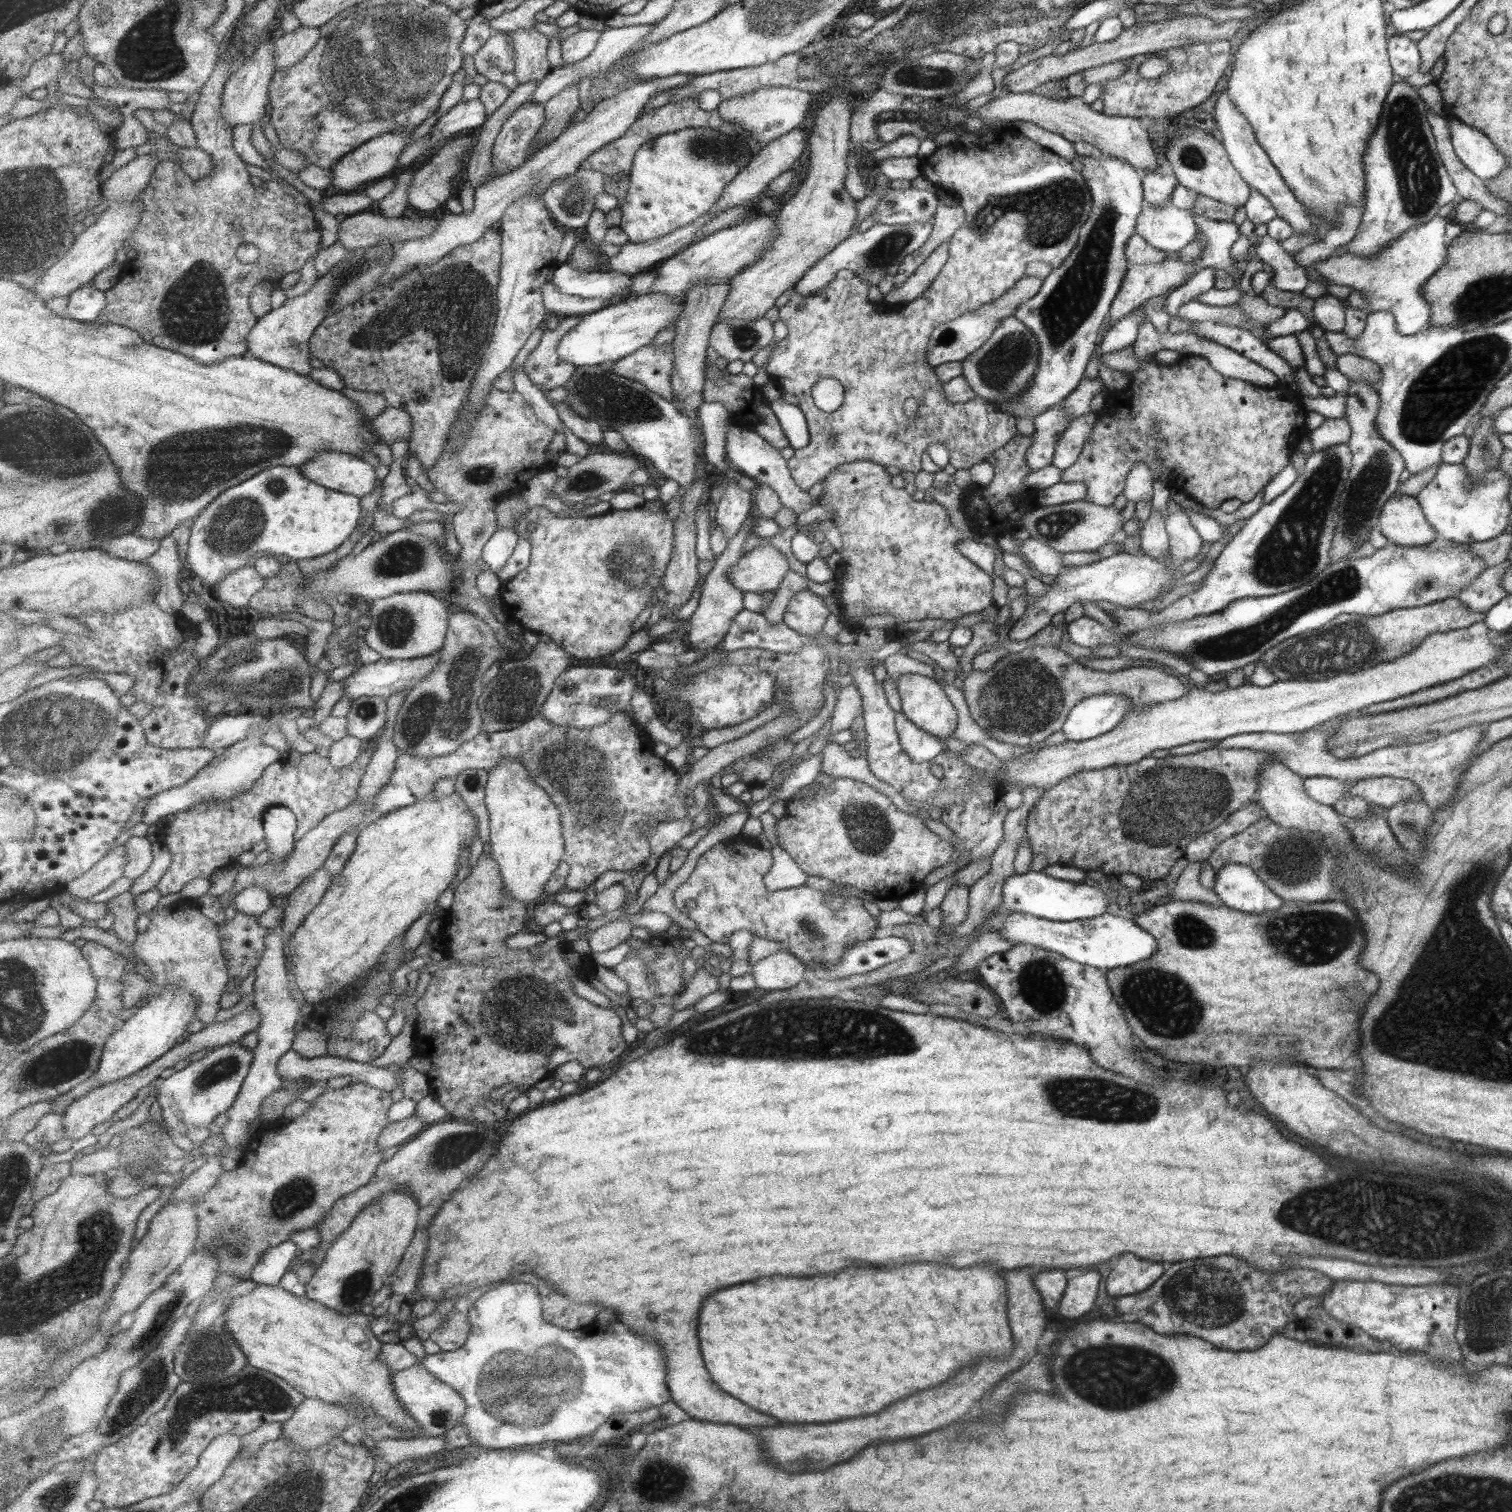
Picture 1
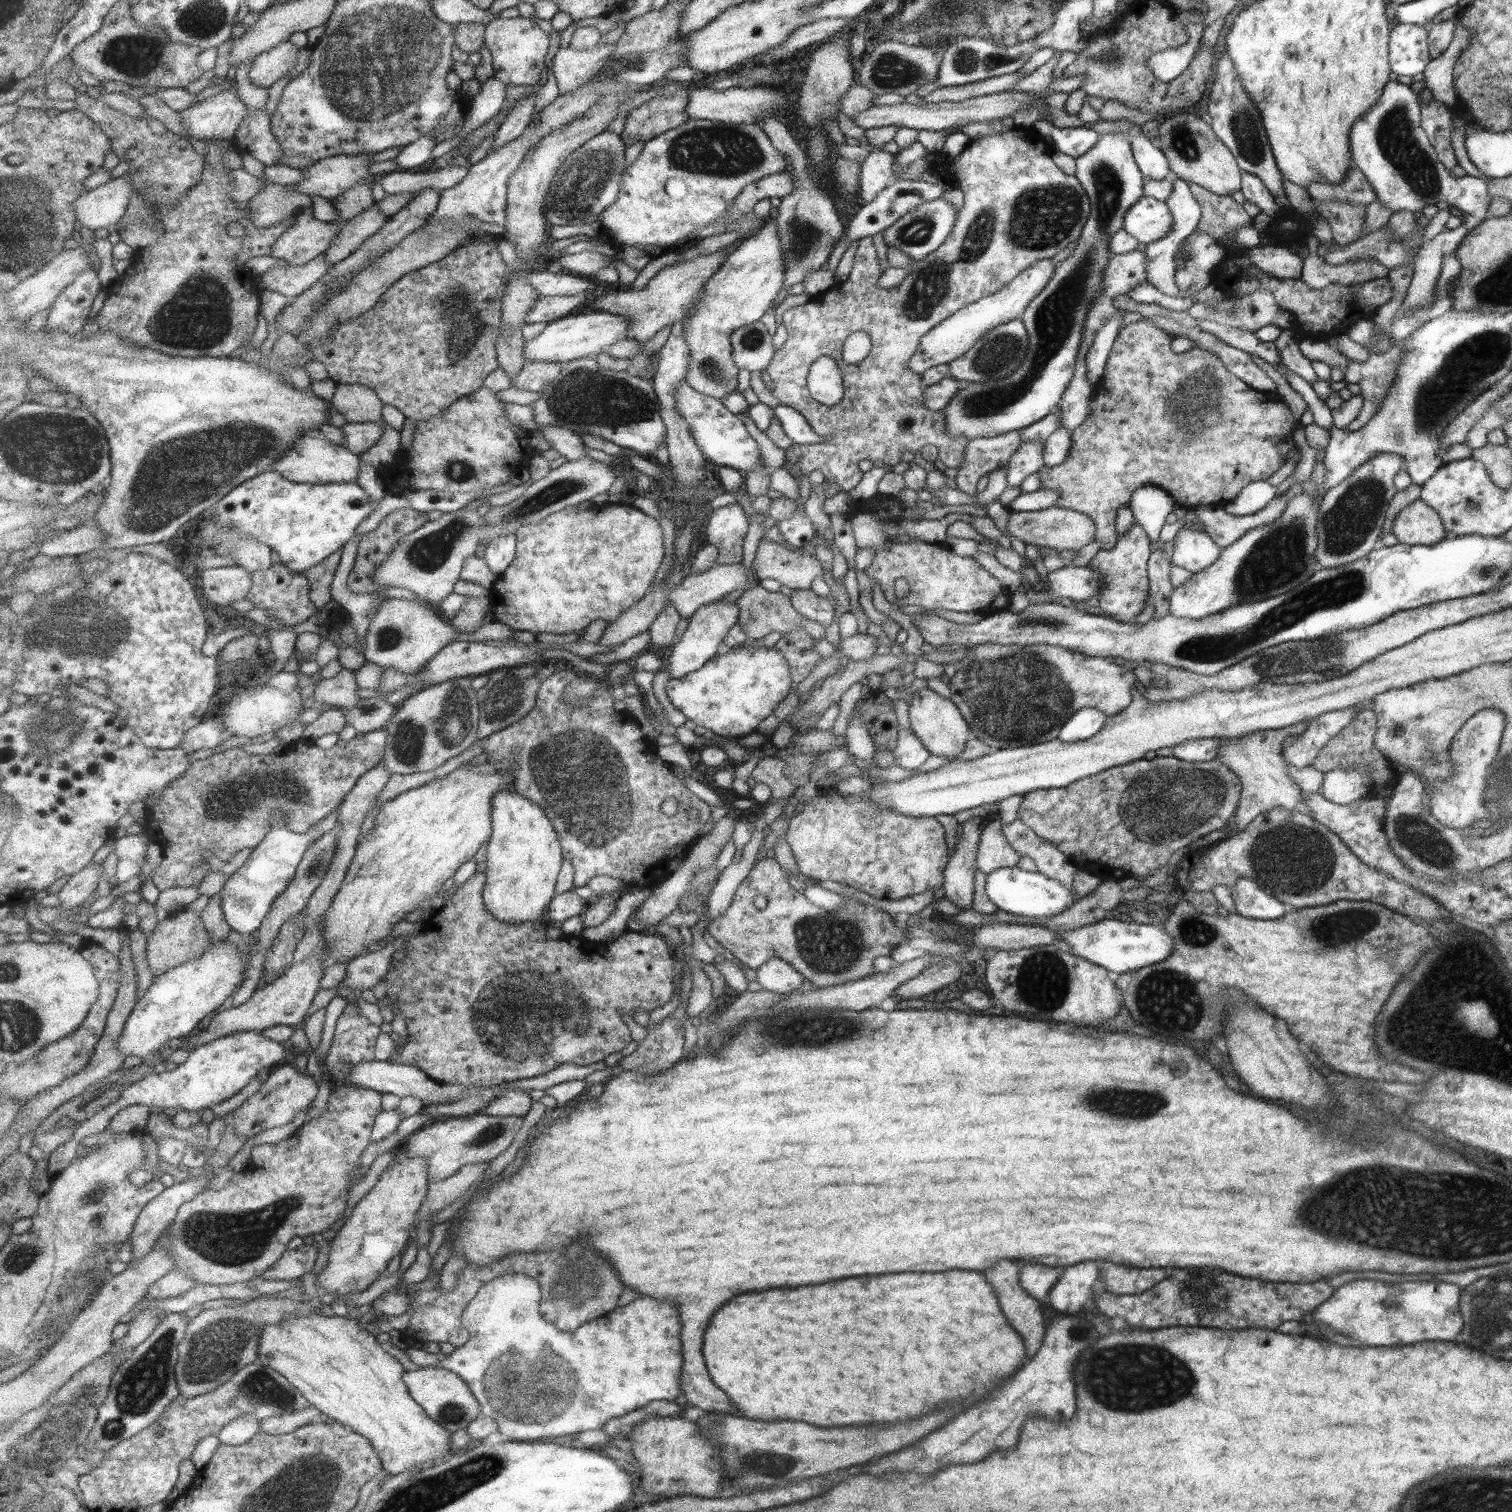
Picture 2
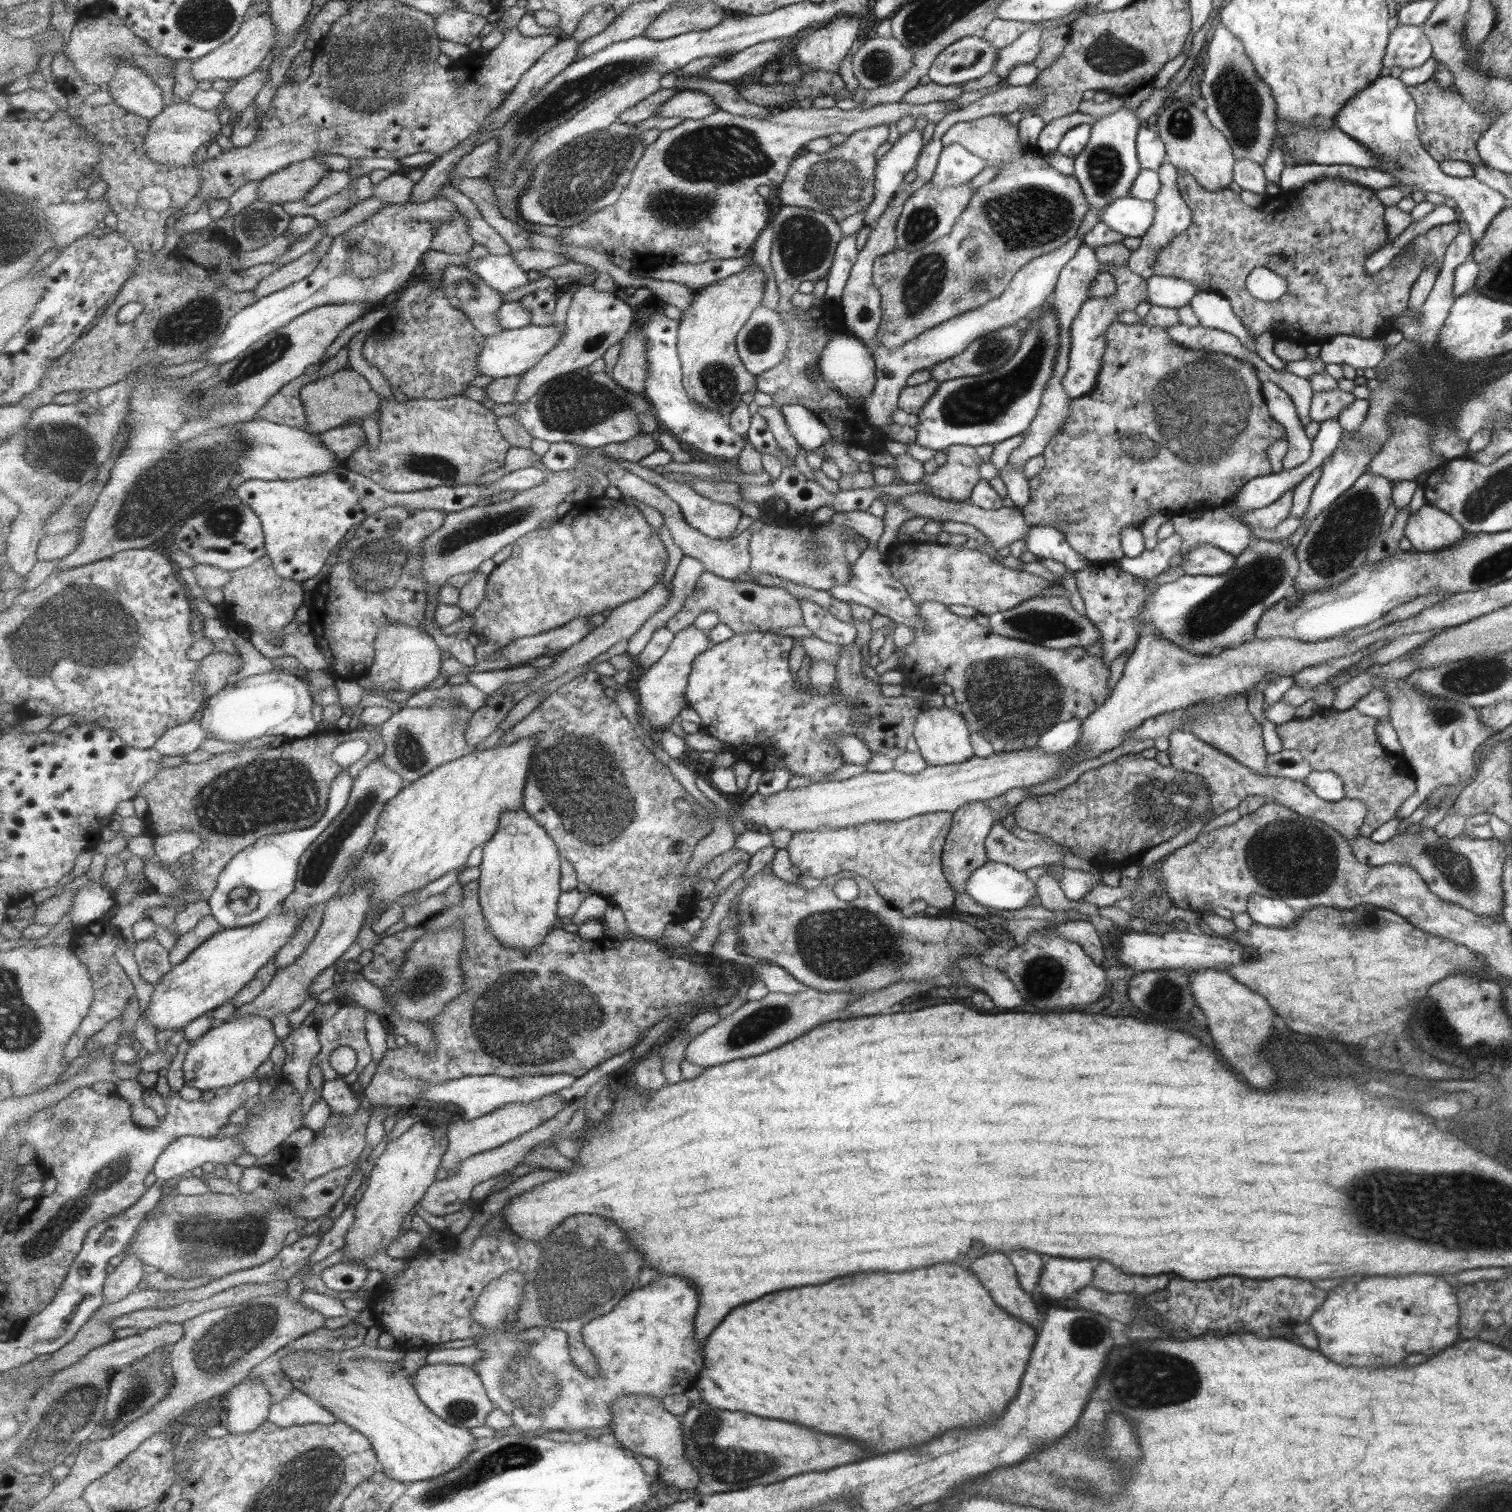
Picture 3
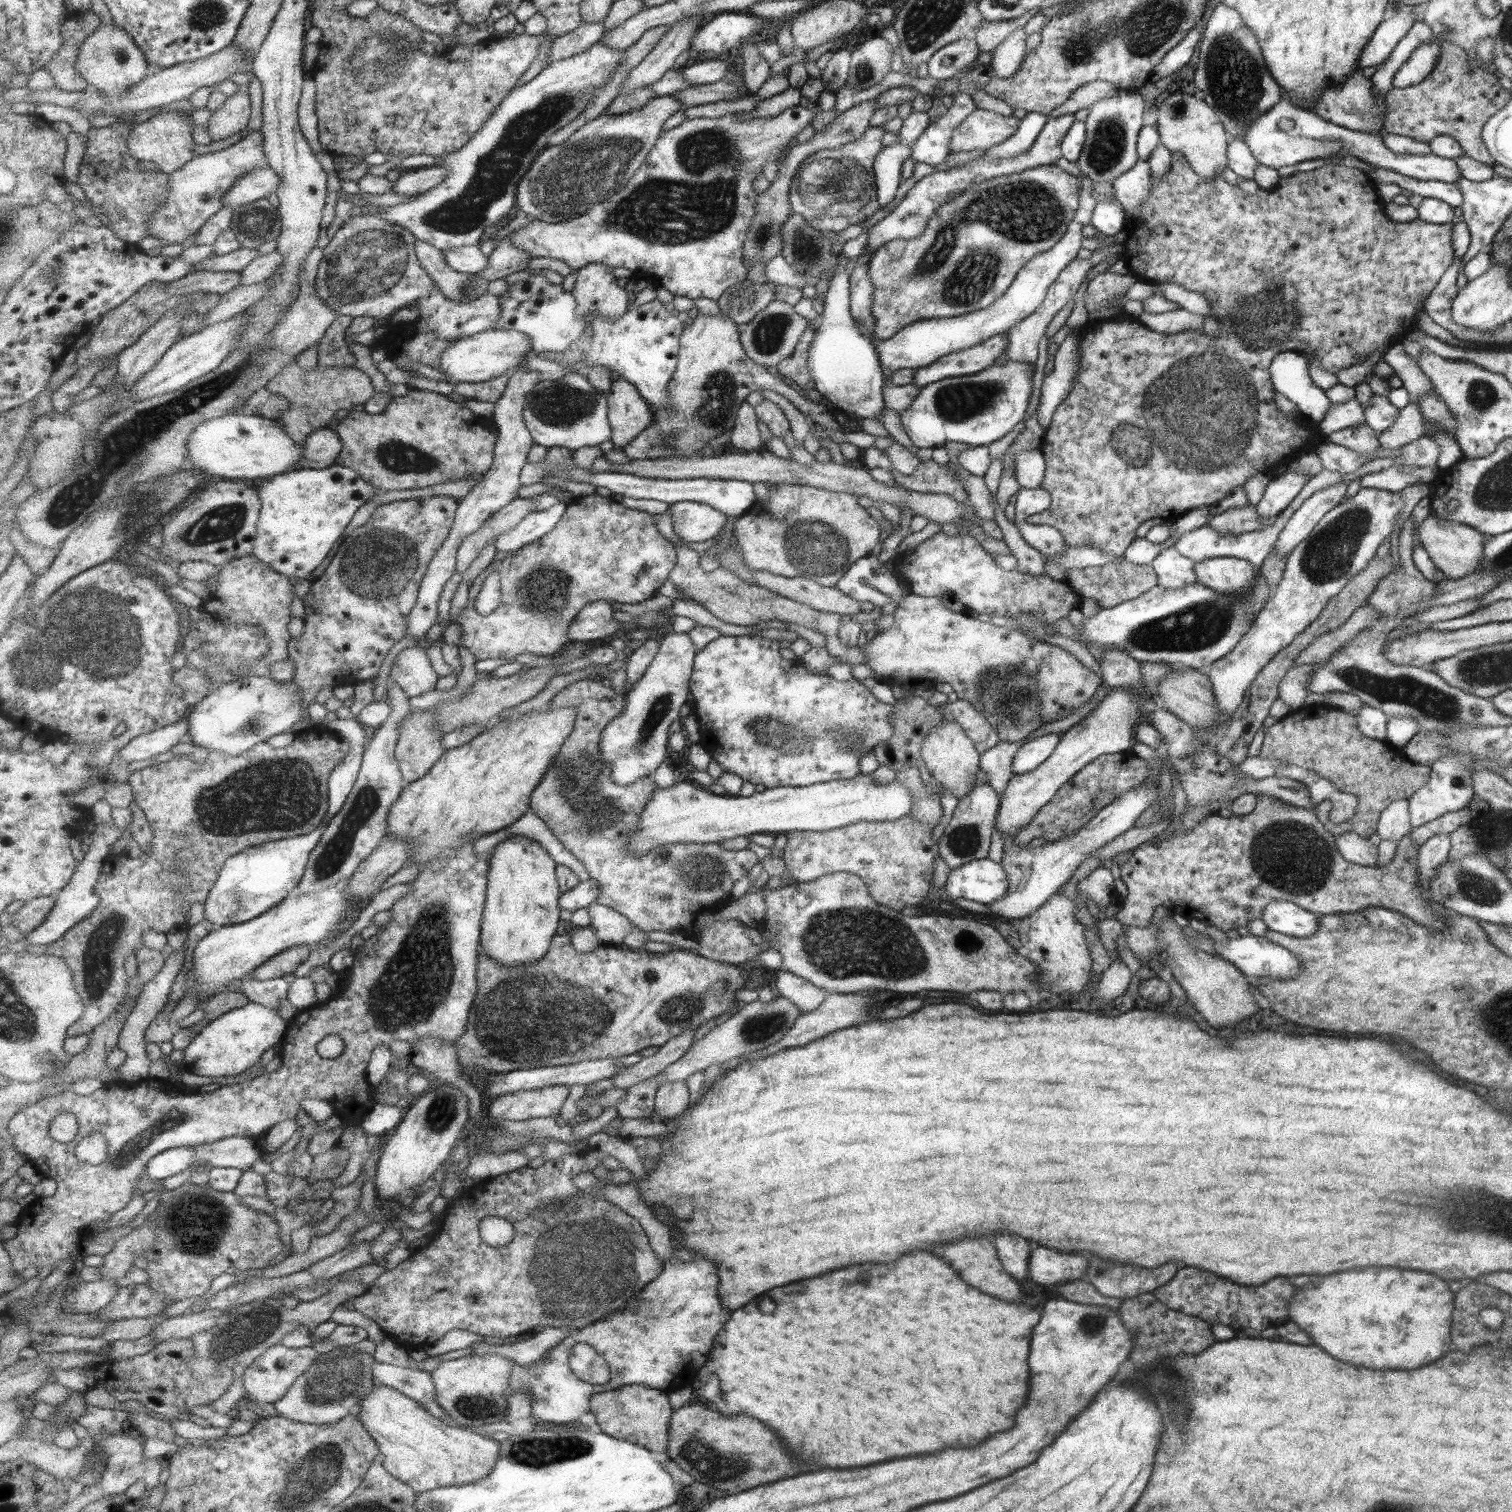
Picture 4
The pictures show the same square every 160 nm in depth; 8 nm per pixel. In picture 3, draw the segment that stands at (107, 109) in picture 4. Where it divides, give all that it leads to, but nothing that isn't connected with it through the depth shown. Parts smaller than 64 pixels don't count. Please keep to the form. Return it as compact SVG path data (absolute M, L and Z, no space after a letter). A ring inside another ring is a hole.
M269 12L261 15L251 15L242 24L241 30L234 36L233 40L226 42L223 46L216 48L213 52L203 59L192 62L191 77L196 82L200 80L240 80L245 76L250 76L253 72L259 71L259 66L263 60L269 56L278 39L278 26Z

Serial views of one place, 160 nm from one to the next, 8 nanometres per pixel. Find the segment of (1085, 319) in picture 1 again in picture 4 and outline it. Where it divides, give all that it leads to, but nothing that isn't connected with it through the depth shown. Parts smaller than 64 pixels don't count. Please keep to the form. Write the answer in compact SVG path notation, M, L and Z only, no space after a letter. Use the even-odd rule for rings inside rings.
M1137 88L1119 89L1117 95L1095 101L1087 107L1084 143L1074 162L1077 170L1092 182L1112 182L1130 170L1138 160L1137 132L1141 130L1143 100ZM1005 359L999 366L970 375L955 376L921 387L907 410L897 414L911 445L918 449L939 448L947 442L988 446L1005 436L1023 420L1031 388L1033 363Z

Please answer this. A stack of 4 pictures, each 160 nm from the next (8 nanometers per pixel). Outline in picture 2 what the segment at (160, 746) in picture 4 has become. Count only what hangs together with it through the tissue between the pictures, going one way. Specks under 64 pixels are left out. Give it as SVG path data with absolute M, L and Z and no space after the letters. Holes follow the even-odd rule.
M219 718L204 720L185 735L185 740L179 747L184 748L189 754L206 748L217 748L230 734Z

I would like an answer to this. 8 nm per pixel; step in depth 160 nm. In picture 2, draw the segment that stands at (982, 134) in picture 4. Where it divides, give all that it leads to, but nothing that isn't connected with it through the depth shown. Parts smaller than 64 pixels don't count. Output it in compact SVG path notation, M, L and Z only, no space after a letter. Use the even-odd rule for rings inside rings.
M1012 128L1011 130L1008 130L1008 131L1005 131L1005 132L995 133L993 135L987 135L987 136L985 135L984 137L980 137L979 139L971 138L970 142L968 143L968 146L966 147L966 149L962 150L956 156L956 159L952 162L952 165L946 165L944 161L940 160L940 158L939 158L938 161L936 161L934 163L934 167L932 167L932 172L928 172L928 176L932 177L932 176L939 176L939 175L942 175L942 176L947 175L947 177L950 178L950 180L952 180L952 182L954 182L954 186L959 188L959 190L961 190L961 192L963 193L963 206L960 209L960 211L958 213L956 213L956 219L954 220L954 225L952 226L952 229L950 230L950 233L947 235L947 238L945 238L945 240L936 248L936 250L934 250L933 252L930 252L925 258L923 258L923 260L920 260L918 262L914 261L914 260L912 260L912 258L910 258L910 263L906 264L905 268L911 268L911 271L909 271L909 274L907 275L907 277L905 277L905 279L903 281L901 281L901 283L899 283L899 285L896 285L895 287L891 287L889 289L880 289L879 287L877 287L877 285L875 285L875 283L877 282L877 279L879 278L879 276L881 276L881 273L883 271L881 271L881 269L879 269L879 263L877 262L877 257L875 256L875 251L872 247L871 237L865 237L865 238L861 238L861 240L859 240L859 242L858 242L856 253L854 254L854 261L852 263L851 270L850 270L850 272L847 276L847 279L845 281L839 283L838 285L835 284L834 286L829 288L827 291L824 291L823 294L818 293L816 296L813 296L813 298L811 298L808 303L795 305L794 307L790 307L790 308L786 309L782 313L781 320L782 320L783 326L786 328L786 333L787 333L786 341L783 343L783 345L781 345L781 348L778 351L776 351L775 354L771 357L771 362L769 363L769 366L766 368L766 372L770 375L770 379L771 379L771 382L773 384L773 389L772 389L771 393L774 396L774 398L779 401L779 405L789 406L789 408L793 408L793 410L799 412L799 414L801 414L801 416L803 416L803 419L807 420L807 425L809 425L809 427L811 427L811 430L813 430L813 433L815 433L815 435L817 435L818 438L819 438L819 442L817 442L816 444L792 444L792 446L789 446L789 448L787 448L784 451L785 461L787 461L789 463L789 467L791 467L791 468L789 468L789 471L788 471L789 475L792 476L793 473L799 473L799 475L809 477L809 474L811 472L819 471L819 474L823 475L824 479L831 480L831 481L835 482L835 484L839 488L841 488L841 491L848 491L848 490L851 490L853 487L855 487L858 484L859 474L858 474L858 471L857 471L857 464L860 460L868 460L868 461L871 461L873 463L876 460L878 460L878 461L883 462L885 466L886 465L893 466L893 465L896 465L897 463L900 462L899 457L905 451L909 451L911 454L919 454L921 448L923 448L923 446L927 446L927 445L937 447L937 450L939 450L939 452L937 453L938 454L937 458L938 458L939 461L941 461L941 463L943 463L943 465L945 465L945 467L959 469L959 465L961 465L961 461L963 461L963 456L964 456L963 453L965 453L965 448L967 448L967 443L969 443L969 440L967 440L967 438L965 438L965 436L947 436L947 434L945 434L945 424L943 424L943 413L941 411L931 412L931 410L925 410L925 408L923 408L923 406L921 406L921 402L923 402L923 398L921 398L921 397L923 397L924 389L925 389L925 386L922 383L922 373L914 373L913 371L910 371L910 368L908 367L907 362L908 362L908 360L910 360L912 358L912 355L914 354L914 352L918 348L918 343L921 341L922 336L925 335L927 331L930 331L931 328L933 328L936 324L941 323L943 319L946 319L948 316L953 315L954 312L958 311L961 307L965 307L966 305L974 303L976 300L979 300L984 296L993 294L994 292L997 292L998 290L1001 290L1001 288L1005 287L1007 283L1009 283L1013 279L1017 278L1017 276L1021 272L1026 270L1027 267L1030 267L1031 264L1033 264L1035 262L1038 262L1041 259L1052 258L1059 250L1063 250L1063 248L1067 248L1067 246L1069 246L1069 244L1071 244L1071 242L1073 242L1076 238L1078 238L1081 235L1082 226L1086 222L1087 217L1090 215L1090 200L1089 200L1089 197L1086 195L1086 192L1085 192L1084 188L1082 187L1082 185L1080 184L1080 182L1078 180L1078 177L1075 177L1073 175L1065 175L1053 163L1053 158L1055 159L1056 148L1055 148L1055 144L1053 144L1053 140L1051 140L1051 136L1050 137L1048 136L1048 140L1046 140L1046 138L1040 136L1040 134L1038 132L1036 132L1036 134L1039 135L1039 138L1038 139L1035 138L1035 140L1034 140L1034 139L1028 137L1027 135L1025 135L1025 133L1023 131L1023 128ZM859 331L864 332L870 338L870 348L868 350L868 353L865 355L865 358L863 360L859 360L857 362L845 362L842 359L843 344L846 342L846 339L848 338L848 335L850 335L853 332L859 332ZM820 356L827 356L829 358L832 358L836 362L836 365L838 366L838 369L840 370L840 375L842 376L842 385L843 385L843 388L844 388L843 395L841 395L842 400L837 402L837 404L835 404L831 407L823 406L823 405L819 404L818 401L813 400L810 396L809 389L806 387L806 376L808 375L808 371L810 370L810 367L812 366L812 364L814 364L814 362L818 358L820 358ZM827 436L830 437L830 440L828 442L824 443L823 439L825 439Z

